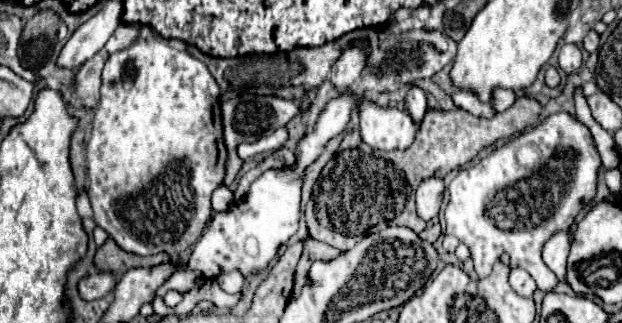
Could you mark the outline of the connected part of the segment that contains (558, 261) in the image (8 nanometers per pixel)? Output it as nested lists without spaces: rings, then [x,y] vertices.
[[[568,232],[564,234],[554,234],[546,246],[544,246],[544,262],[546,266],[558,276],[560,282],[566,282],[566,258],[570,252],[570,236]]]

